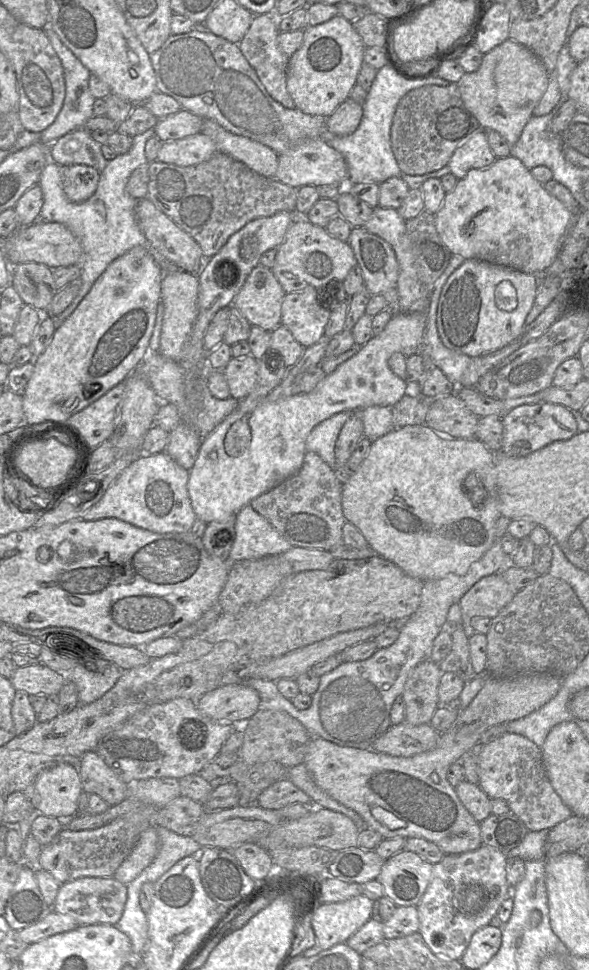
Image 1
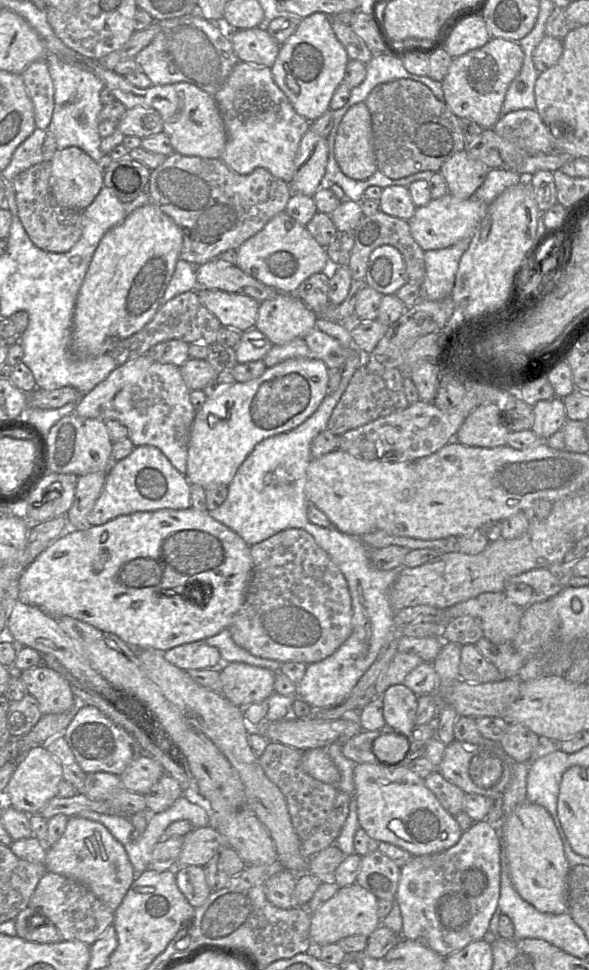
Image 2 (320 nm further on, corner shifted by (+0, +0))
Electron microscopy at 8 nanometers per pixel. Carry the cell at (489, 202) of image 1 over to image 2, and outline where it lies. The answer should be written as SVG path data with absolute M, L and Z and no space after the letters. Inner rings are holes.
M450 193L431 199L426 205L416 207L413 216L408 220L411 235L424 251L447 248L464 238L474 236L488 206L489 204L475 197L458 199Z

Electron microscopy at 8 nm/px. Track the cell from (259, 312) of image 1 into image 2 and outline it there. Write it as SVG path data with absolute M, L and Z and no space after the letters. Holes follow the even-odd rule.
M202 287L195 291L200 302L220 321L222 327L242 332L255 327L260 303L253 298Z

